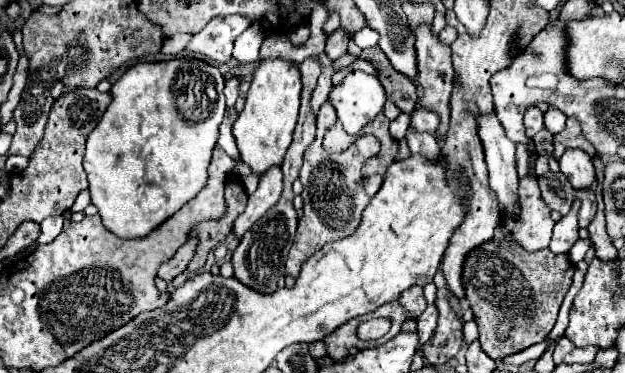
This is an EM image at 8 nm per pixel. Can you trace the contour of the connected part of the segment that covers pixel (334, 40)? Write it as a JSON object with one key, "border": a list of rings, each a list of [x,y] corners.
{"border":[[[339,28],[339,30],[335,30],[335,32],[327,38],[327,44],[325,44],[325,54],[327,54],[327,58],[337,60],[339,56],[347,54],[345,36],[349,36],[349,34],[347,34],[347,32],[341,32],[341,28]]]}

